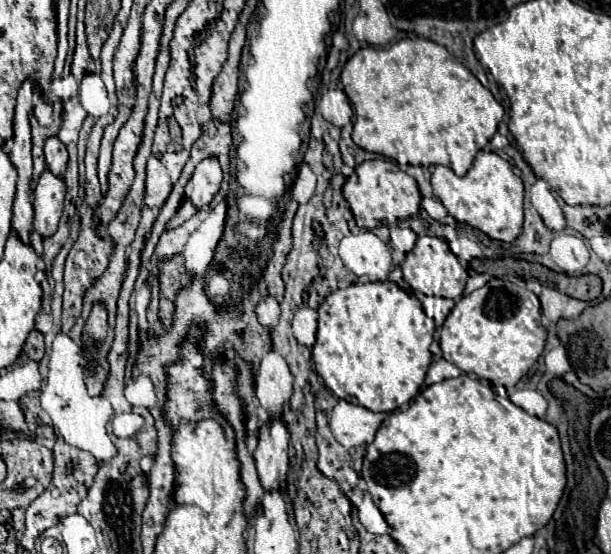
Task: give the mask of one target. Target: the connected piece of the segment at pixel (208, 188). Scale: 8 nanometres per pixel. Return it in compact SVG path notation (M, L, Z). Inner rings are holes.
M216 158L202 160L190 178L188 200L196 208L206 208L220 190L220 182L222 182L222 170L218 160Z

